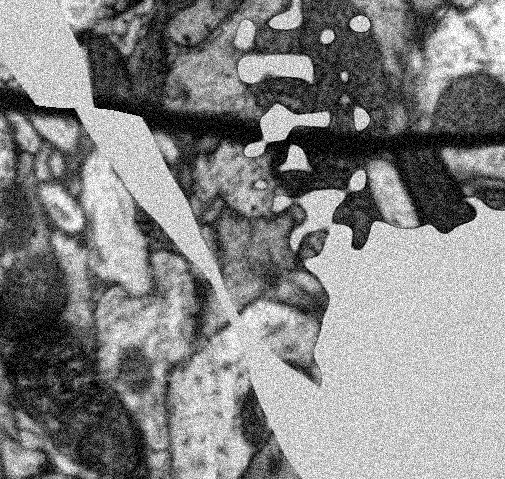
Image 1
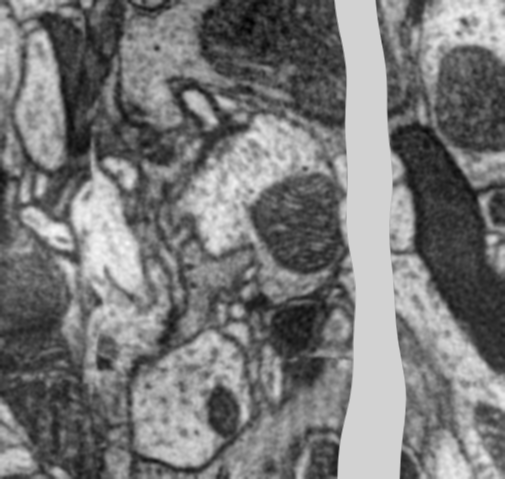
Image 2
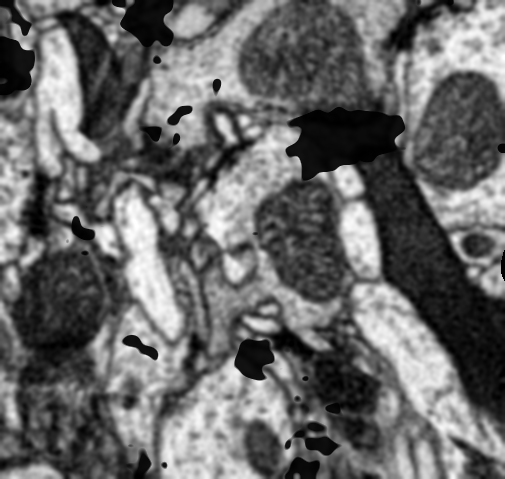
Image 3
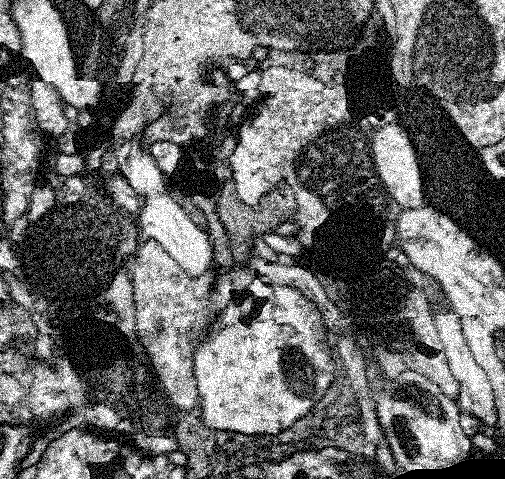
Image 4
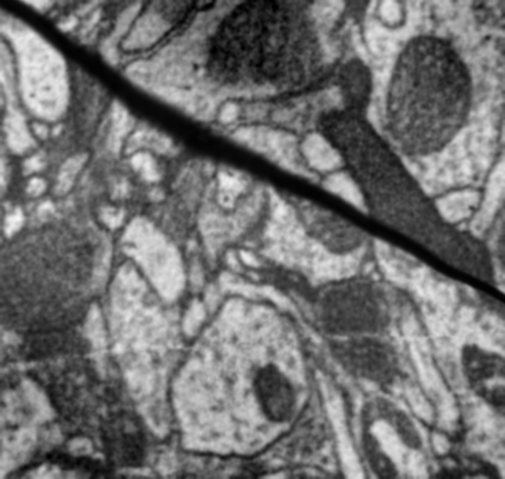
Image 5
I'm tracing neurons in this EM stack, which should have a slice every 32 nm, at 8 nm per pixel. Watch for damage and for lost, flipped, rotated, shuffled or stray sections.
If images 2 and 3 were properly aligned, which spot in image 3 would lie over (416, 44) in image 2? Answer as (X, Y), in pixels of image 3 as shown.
(405, 66)

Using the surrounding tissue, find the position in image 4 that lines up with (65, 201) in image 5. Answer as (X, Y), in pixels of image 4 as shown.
(92, 181)

